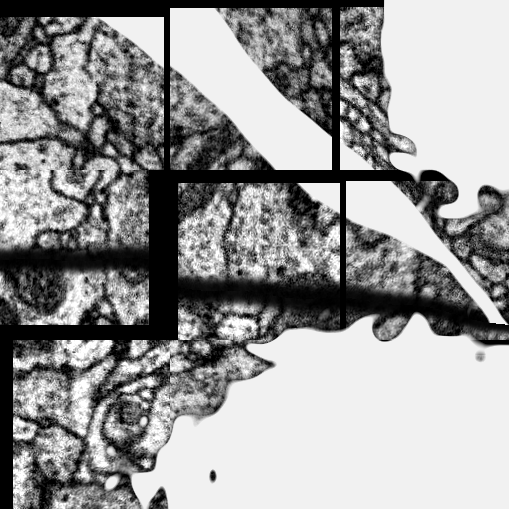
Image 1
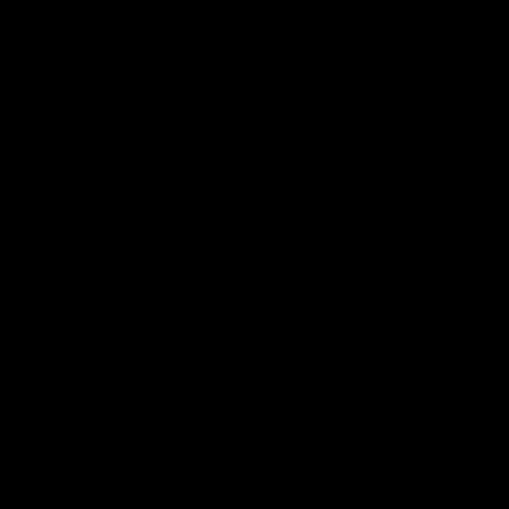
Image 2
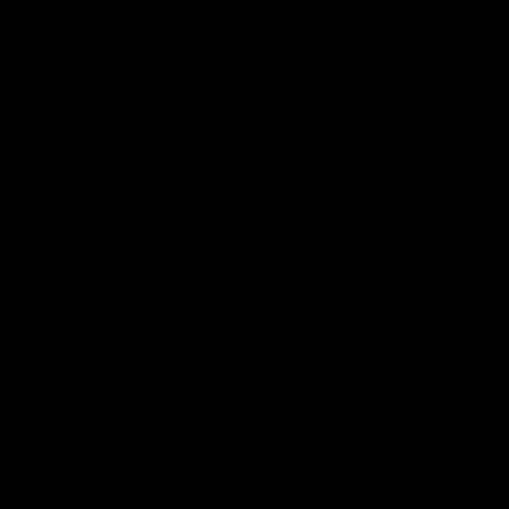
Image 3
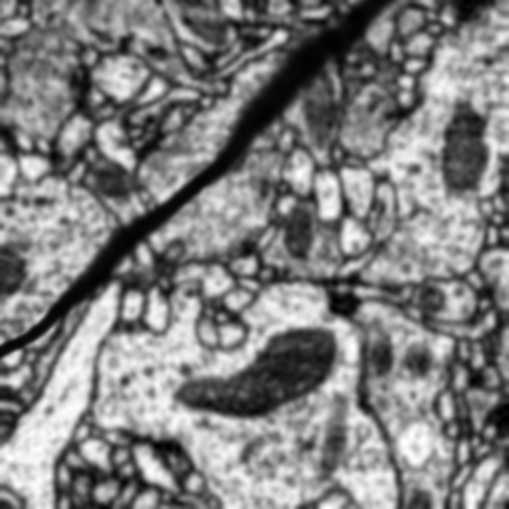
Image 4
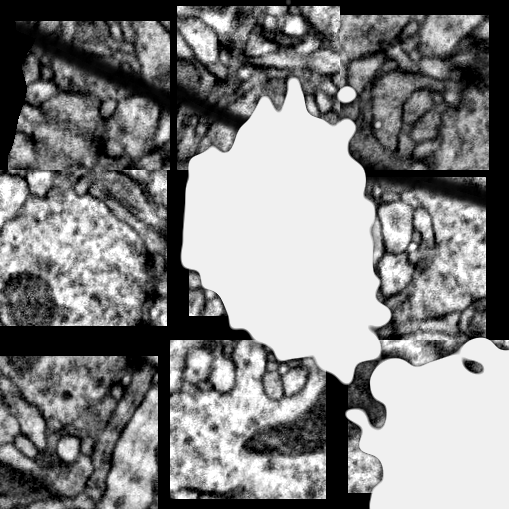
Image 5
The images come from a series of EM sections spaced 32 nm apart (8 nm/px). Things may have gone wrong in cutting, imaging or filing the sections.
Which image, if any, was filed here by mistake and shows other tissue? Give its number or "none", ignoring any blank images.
none

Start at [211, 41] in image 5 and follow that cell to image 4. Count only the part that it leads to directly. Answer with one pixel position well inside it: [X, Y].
[231, 0]

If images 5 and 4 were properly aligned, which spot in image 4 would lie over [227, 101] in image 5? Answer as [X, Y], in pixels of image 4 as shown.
[247, 58]

